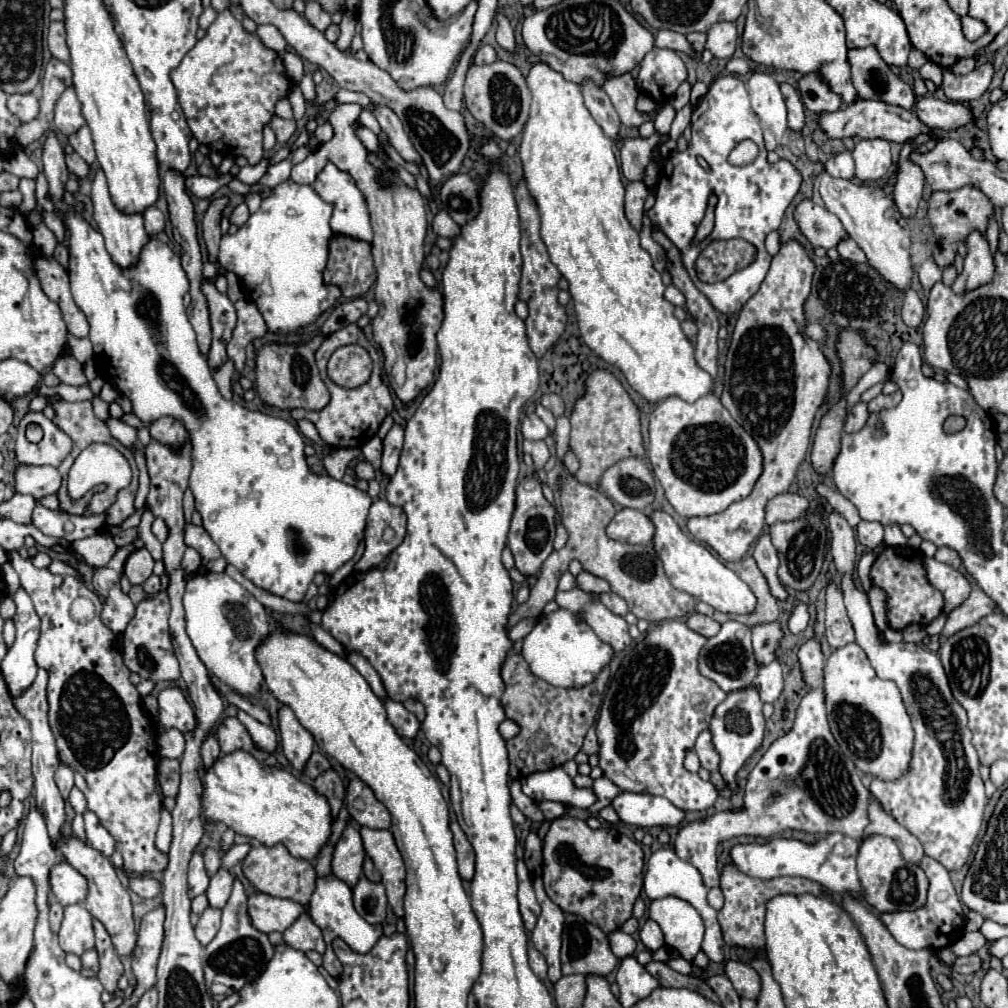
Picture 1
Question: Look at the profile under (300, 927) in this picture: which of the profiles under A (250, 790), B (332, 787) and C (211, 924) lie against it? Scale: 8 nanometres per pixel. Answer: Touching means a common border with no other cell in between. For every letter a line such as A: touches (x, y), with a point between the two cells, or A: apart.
A: apart
B: apart
C: apart

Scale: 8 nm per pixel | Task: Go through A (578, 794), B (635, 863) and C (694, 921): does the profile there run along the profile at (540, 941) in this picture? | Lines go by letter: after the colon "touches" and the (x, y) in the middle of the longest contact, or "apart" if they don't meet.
A: apart
B: touches (548, 896)
C: apart

